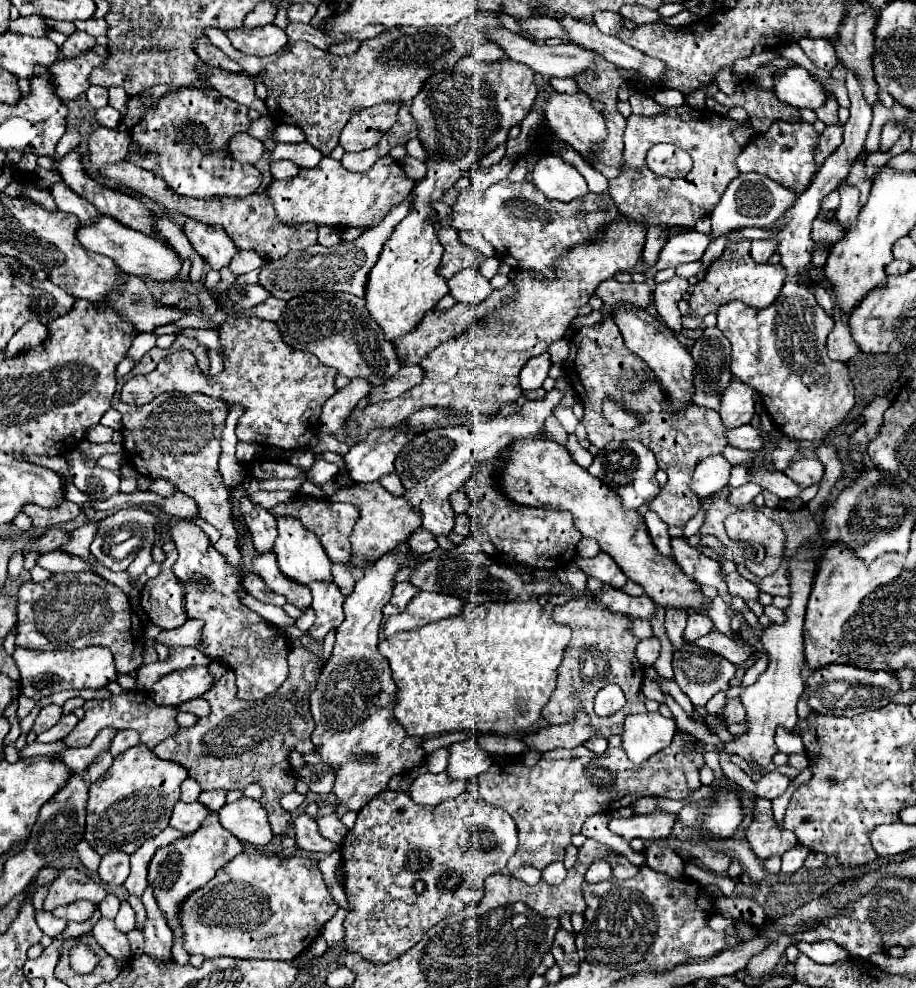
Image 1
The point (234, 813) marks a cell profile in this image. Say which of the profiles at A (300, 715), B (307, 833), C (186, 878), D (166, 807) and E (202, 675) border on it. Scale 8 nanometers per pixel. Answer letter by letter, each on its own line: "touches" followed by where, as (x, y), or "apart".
A: touches (267, 817)
B: apart
C: touches (226, 829)
D: apart
E: apart

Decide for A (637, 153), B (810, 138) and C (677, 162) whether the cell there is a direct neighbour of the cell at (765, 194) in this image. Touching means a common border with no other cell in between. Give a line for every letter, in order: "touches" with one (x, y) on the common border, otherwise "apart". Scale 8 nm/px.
A: touches (723, 194)
B: touches (772, 179)
C: apart

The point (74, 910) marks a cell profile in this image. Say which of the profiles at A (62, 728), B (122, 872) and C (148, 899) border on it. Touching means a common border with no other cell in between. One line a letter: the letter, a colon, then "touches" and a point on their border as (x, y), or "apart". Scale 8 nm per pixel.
A: apart
B: apart
C: apart

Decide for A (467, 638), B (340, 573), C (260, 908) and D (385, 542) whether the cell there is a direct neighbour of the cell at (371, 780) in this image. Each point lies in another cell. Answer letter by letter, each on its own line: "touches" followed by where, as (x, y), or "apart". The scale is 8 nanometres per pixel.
A: touches (395, 694)
B: touches (352, 589)
C: apart
D: touches (391, 550)

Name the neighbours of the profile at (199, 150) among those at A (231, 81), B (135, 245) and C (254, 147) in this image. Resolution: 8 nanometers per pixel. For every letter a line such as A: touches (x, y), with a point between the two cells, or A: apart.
A: touches (228, 97)
B: apart
C: touches (234, 156)

